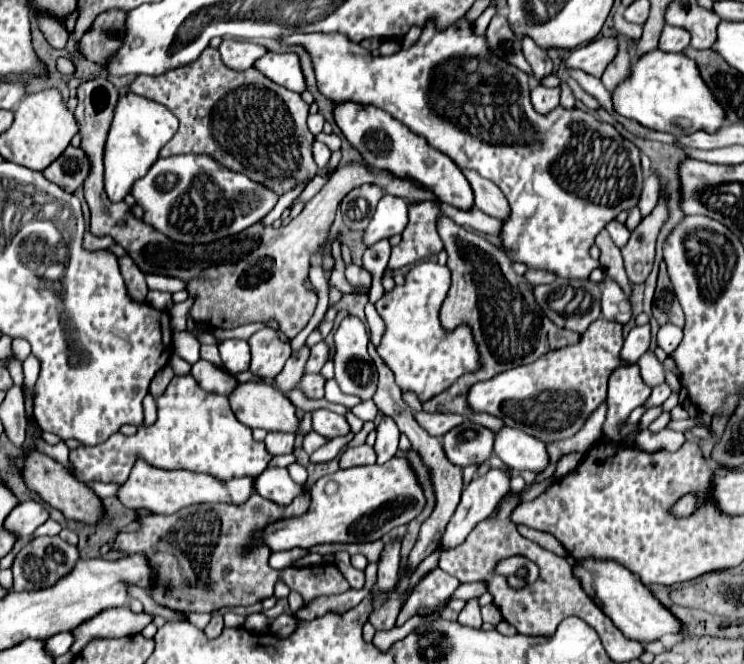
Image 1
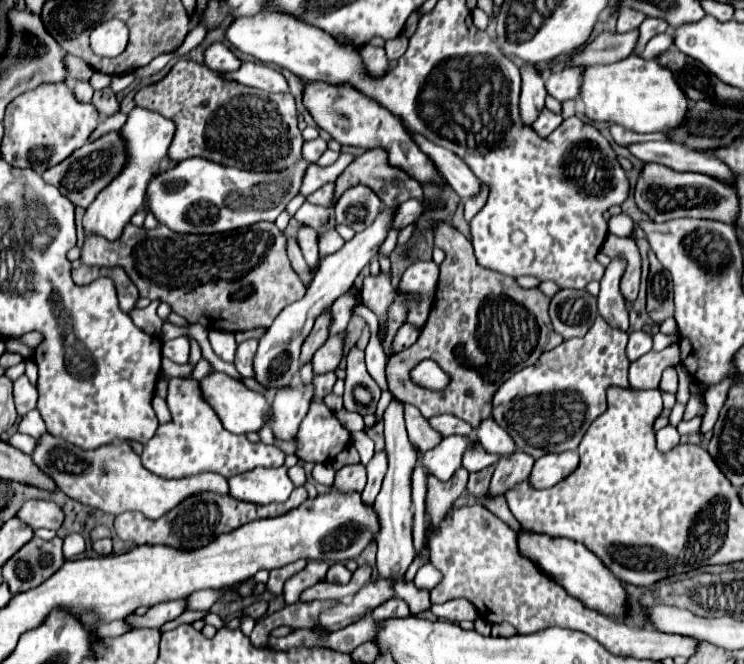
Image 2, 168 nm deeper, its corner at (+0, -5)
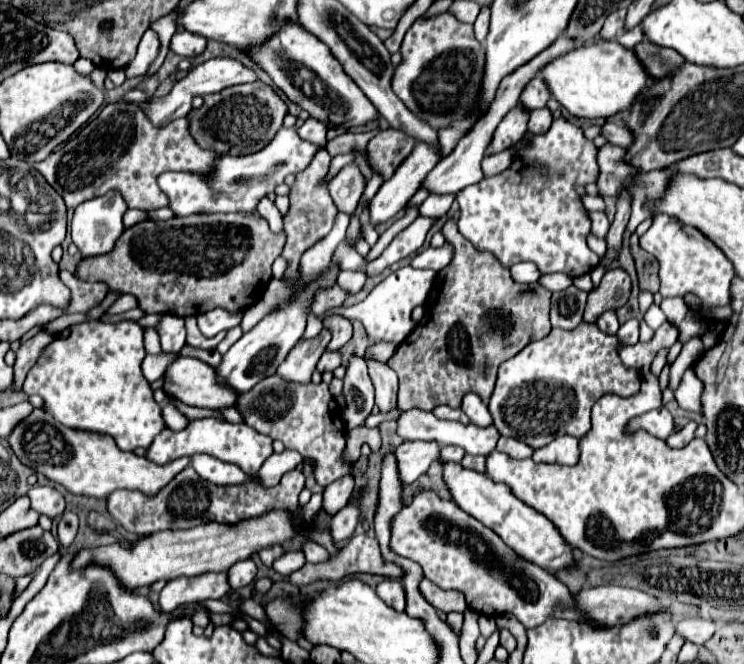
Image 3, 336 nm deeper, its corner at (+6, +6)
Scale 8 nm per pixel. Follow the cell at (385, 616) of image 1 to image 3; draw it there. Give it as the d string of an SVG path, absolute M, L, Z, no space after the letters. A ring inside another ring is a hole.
M382 581L378 587L376 587L376 593L378 597L382 597L390 607L398 609L398 611L404 611L406 607L406 599L404 599L404 589L402 589L402 583L400 581Z

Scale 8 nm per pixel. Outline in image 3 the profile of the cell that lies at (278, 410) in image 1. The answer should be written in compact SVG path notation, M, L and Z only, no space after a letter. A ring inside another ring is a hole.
M180 357L176 359L168 371L166 371L166 383L164 383L164 391L166 395L172 395L176 399L180 399L186 405L194 405L194 407L204 407L204 409L226 409L226 407L236 407L238 403L238 391L230 389L230 385L222 385L218 383L218 371L216 367L194 359L194 357Z

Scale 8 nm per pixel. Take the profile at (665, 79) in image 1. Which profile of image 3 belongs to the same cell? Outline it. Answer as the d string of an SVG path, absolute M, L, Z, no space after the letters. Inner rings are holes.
M618 41L582 45L582 49L574 49L574 53L554 59L540 75L548 83L552 97L560 101L562 107L572 115L586 119L612 117L618 111L628 111L638 95L642 95L642 91L646 91L654 81L642 67L642 61L638 61L636 53Z

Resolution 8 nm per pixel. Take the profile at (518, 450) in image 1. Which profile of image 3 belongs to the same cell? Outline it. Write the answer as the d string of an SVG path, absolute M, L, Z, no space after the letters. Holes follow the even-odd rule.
M468 393L464 399L462 399L462 411L470 417L470 421L478 427L488 427L492 423L492 417L490 417L490 411L488 411L488 405L476 395L476 393Z

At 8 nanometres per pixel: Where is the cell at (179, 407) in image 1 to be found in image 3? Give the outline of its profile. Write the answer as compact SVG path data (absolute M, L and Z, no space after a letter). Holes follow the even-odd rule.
M204 417L204 419L190 419L188 425L182 431L172 431L170 427L164 427L156 439L152 441L152 445L146 449L146 457L150 461L154 461L156 465L166 465L178 457L192 457L198 453L208 453L214 455L222 461L230 461L240 465L244 471L254 473L258 471L258 467L274 453L272 449L272 439L268 435L258 433L256 429L248 427L246 423L234 425L228 421L220 421L214 417Z

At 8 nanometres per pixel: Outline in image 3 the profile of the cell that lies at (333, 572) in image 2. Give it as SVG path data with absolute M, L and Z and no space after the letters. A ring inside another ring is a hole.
M308 541L304 545L304 555L306 555L306 561L310 561L310 563L322 563L322 561L330 559L330 553L322 545L318 545L314 541Z

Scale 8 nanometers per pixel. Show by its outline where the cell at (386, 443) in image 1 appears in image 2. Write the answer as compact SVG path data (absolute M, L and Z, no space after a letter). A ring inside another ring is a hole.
M378 452L374 454L374 458L370 460L370 464L366 466L368 470L368 484L362 492L360 498L364 498L366 506L372 506L378 492L380 492L380 486L382 486L382 480L384 480L384 474L386 474L386 452Z

